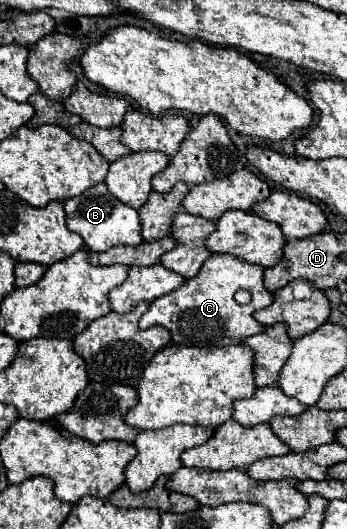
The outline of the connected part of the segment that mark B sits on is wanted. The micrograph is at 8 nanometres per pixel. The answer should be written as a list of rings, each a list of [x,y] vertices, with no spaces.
[[[99,183],[87,191],[83,191],[79,197],[71,197],[65,203],[67,213],[67,227],[75,233],[79,233],[91,251],[107,251],[113,245],[139,245],[143,243],[141,231],[139,231],[139,213],[119,199],[115,199],[105,183]]]

